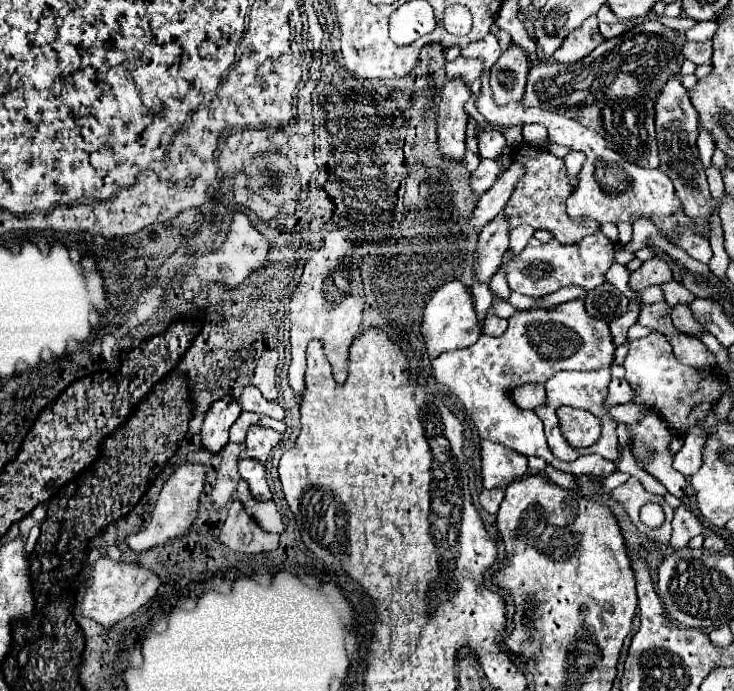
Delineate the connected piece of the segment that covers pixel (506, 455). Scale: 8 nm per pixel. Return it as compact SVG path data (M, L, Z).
M480 440L480 458L482 458L482 486L486 490L506 488L510 482L520 480L528 474L528 462L524 454L504 448L502 444Z

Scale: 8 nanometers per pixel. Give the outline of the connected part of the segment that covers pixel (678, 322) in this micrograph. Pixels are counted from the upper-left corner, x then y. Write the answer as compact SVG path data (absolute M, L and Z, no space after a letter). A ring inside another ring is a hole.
M676 304L676 306L672 306L672 312L670 312L670 316L672 316L672 322L674 322L674 326L678 328L678 330L682 330L684 334L698 334L698 332L704 332L704 328L696 322L696 320L692 320L694 316L690 314L690 308L684 304Z

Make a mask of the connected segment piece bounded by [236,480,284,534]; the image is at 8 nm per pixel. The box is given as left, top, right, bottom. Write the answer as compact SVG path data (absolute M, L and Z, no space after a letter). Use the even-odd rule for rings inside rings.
M244 480L238 482L238 488L236 488L236 498L244 504L244 510L252 516L252 520L266 532L272 532L272 534L282 534L284 532L284 524L282 524L282 518L280 518L280 512L274 504L274 500L268 500L268 502L260 502L260 500L254 500L250 490L248 490L248 484Z

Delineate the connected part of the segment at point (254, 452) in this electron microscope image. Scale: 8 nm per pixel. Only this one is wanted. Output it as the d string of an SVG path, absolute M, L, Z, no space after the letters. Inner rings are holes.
M252 426L246 436L246 450L244 458L254 458L258 462L266 462L270 450L280 442L280 434L272 428Z

